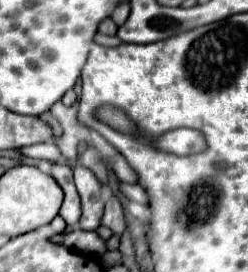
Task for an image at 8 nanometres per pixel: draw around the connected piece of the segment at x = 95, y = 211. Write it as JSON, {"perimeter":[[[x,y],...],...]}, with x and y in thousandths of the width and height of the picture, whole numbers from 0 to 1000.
{"perimeter":[[[302,614],[302,680],[327,717],[335,790],[319,805],[319,835],[351,849],[383,849],[407,827],[415,798],[415,732],[407,732],[407,673],[375,629],[351,614]]]}

